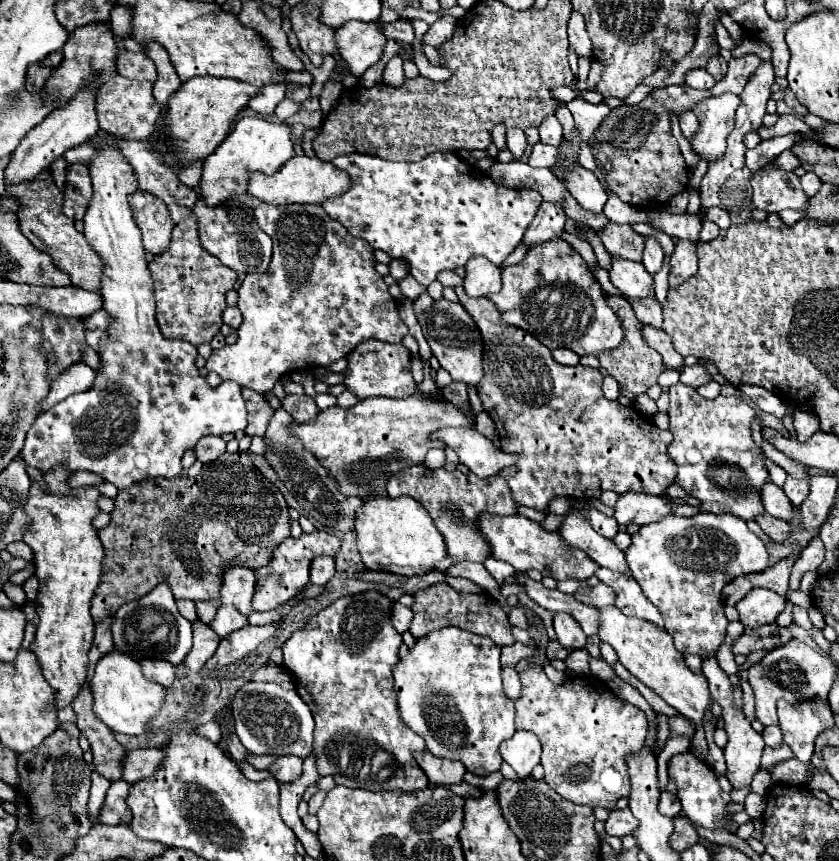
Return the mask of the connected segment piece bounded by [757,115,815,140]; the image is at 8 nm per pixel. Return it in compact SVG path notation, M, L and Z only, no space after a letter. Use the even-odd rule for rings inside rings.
M782 115L773 126L766 127L762 125L757 132L762 140L797 132L805 133L811 139L813 139L815 135L813 129L792 115Z

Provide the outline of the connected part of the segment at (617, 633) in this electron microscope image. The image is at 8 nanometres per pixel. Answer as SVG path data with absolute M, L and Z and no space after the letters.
M610 605L608 609L598 609L598 613L600 613L598 637L602 643L612 645L612 649L618 655L618 661L644 685L656 691L668 705L672 705L682 715L696 721L696 735L692 739L690 753L700 761L704 761L708 747L706 747L703 717L710 701L706 677L696 675L686 667L682 653L672 643L672 637L666 631L660 631L656 625L642 619L626 617L624 613L620 613L620 609L614 609L614 605Z

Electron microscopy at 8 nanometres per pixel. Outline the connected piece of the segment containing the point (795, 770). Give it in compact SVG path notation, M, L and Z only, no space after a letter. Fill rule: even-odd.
M788 759L788 761L780 761L778 765L774 765L770 769L770 775L774 781L778 783L788 783L788 785L806 785L808 779L812 777L812 767L804 765L802 761Z

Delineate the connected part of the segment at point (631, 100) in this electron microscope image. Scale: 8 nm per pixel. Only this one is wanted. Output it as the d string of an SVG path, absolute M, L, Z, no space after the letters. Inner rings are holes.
M641 84L638 87L636 87L636 89L631 93L631 95L629 95L624 100L624 103L627 105L639 103L648 95L648 93L650 93L650 91L653 90L654 89L652 89L651 87L646 87L645 85Z

